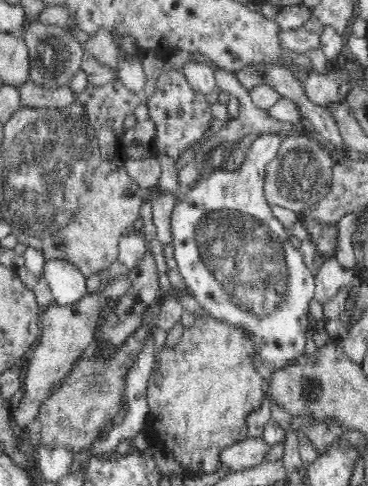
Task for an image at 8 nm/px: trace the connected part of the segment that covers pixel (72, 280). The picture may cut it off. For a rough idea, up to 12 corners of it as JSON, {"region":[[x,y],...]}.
{"region":[[46,260],[54,304],[87,295],[83,273],[69,260]]}

